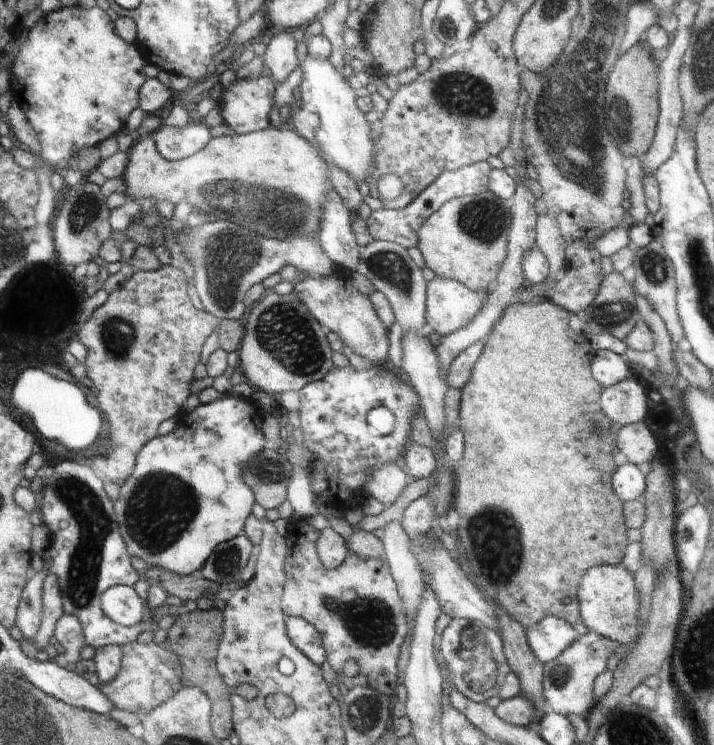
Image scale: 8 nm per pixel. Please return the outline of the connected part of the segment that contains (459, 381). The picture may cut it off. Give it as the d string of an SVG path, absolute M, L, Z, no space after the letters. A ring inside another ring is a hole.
M487 338L477 341L463 352L460 352L460 354L450 362L450 366L446 369L445 378L445 383L448 384L449 388L463 391L464 386L470 382L471 373L486 343Z

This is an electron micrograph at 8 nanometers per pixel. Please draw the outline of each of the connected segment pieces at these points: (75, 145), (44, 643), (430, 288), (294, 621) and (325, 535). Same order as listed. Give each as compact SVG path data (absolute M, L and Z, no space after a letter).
M76 5L45 13L30 30L28 40L10 68L14 100L23 107L33 128L39 132L43 143L40 156L44 163L64 173L68 160L75 153L102 146L102 142L110 142L115 134L127 130L130 114L141 106L142 86L150 79L144 72L146 64L150 62L146 62L136 43L125 42L117 34L110 10L102 10L102 6L88 9Z
M51 573L44 584L44 620L41 634L36 642L40 649L52 645L52 640L57 637L58 618L64 613L64 600L61 596L61 587L58 586L58 574Z
M436 275L427 282L425 323L441 337L462 329L482 308L476 292L458 280Z
M287 616L286 631L294 646L318 666L326 662L326 648L312 624L300 617Z
M324 528L318 533L317 554L321 558L326 570L336 569L350 554L355 554L350 550L346 538L342 534L337 534L331 528Z

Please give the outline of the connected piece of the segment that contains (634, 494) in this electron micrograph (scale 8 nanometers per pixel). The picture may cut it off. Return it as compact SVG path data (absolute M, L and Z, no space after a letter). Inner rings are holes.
M622 464L613 476L613 490L617 491L622 502L640 501L646 491L646 476L642 474L639 466Z

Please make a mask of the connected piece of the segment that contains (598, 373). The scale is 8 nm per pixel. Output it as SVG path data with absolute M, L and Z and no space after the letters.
M599 349L593 360L593 376L602 387L608 388L629 377L628 363L622 355L610 350Z

